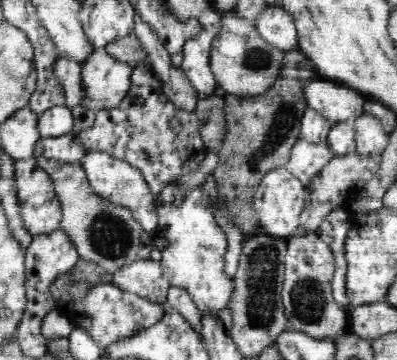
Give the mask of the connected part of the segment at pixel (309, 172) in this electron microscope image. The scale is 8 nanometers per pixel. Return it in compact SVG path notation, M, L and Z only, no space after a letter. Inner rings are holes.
M297 139L284 167L306 185L332 157L332 151L325 143L314 144Z

